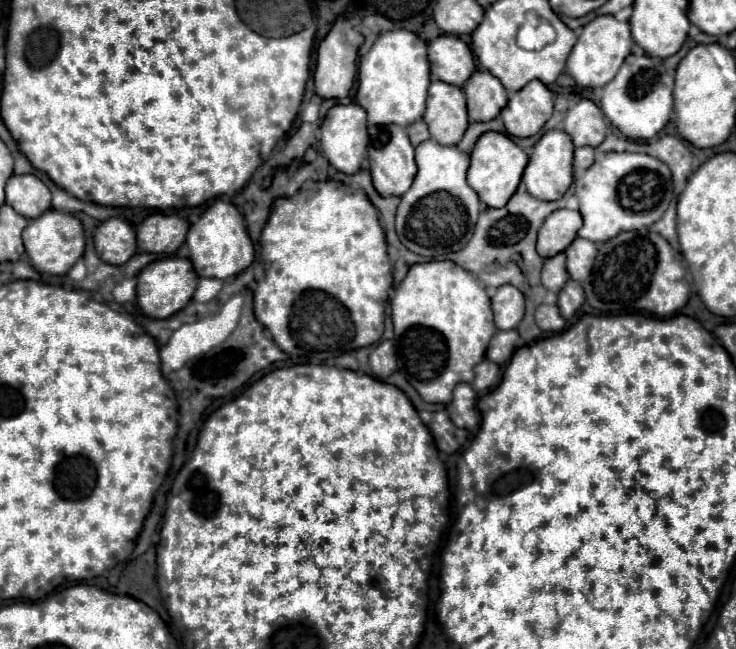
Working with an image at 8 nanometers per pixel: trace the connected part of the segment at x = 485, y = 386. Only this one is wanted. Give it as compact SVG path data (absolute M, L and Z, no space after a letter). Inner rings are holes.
M482 360L476 368L474 368L474 382L472 382L472 388L476 388L478 394L484 394L484 392L490 392L492 388L496 388L500 384L500 374L502 374L502 368L498 364L492 364L490 360Z

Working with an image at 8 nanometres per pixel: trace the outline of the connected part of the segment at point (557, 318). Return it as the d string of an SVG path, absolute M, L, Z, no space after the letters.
M542 304L536 308L536 324L544 330L544 332L560 332L566 326L566 320L560 316L558 306L548 306Z

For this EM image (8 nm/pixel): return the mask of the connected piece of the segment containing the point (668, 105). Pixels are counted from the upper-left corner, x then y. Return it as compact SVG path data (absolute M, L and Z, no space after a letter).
M628 56L614 76L612 82L604 86L602 94L602 112L626 138L632 140L650 140L654 138L670 120L670 112L674 106L672 100L674 78L666 72L658 58L650 56Z

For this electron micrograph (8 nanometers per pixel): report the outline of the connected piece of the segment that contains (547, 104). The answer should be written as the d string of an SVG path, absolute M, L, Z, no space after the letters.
M532 80L522 90L514 92L510 96L508 104L502 110L502 120L504 120L504 126L506 126L508 134L518 136L518 138L528 138L528 136L538 134L542 130L542 126L550 120L552 108L554 108L554 94L540 80Z

